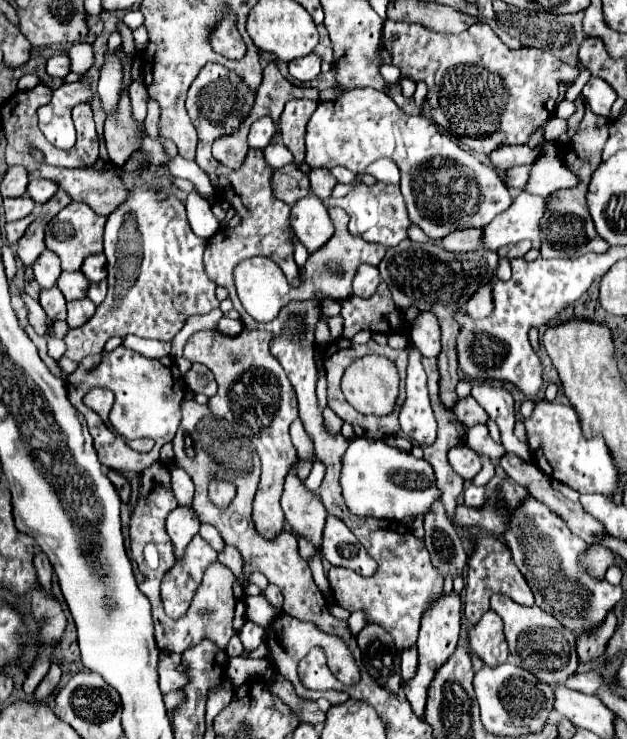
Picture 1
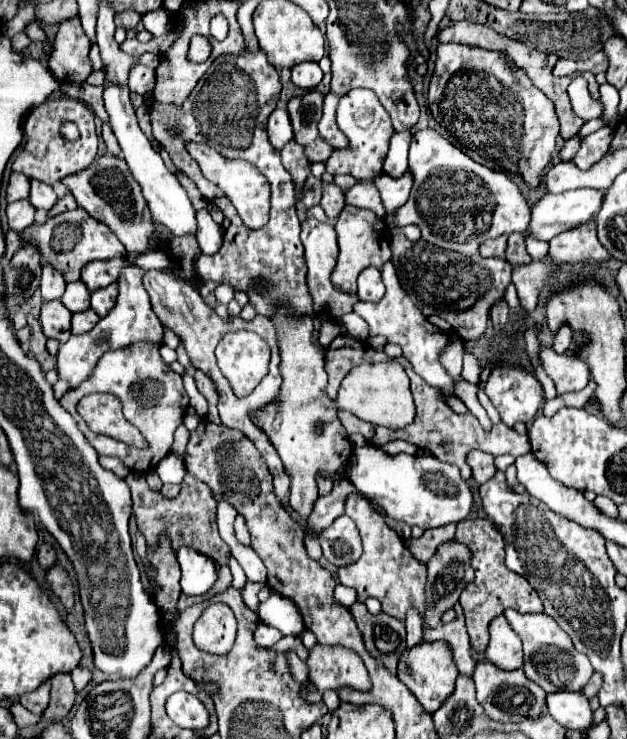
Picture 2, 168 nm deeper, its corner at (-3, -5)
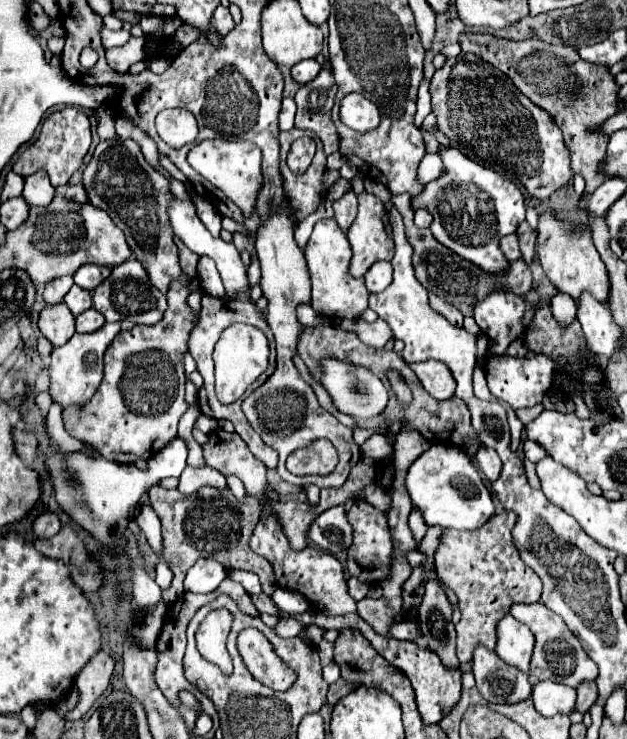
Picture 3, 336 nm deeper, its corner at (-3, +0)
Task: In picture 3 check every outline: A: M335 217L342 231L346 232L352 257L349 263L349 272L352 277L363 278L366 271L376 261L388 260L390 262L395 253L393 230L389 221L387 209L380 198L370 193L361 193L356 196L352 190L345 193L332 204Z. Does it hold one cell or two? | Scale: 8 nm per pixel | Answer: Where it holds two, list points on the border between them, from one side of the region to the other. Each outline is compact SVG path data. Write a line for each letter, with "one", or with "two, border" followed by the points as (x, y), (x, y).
A: two, border (357, 196), (358, 204), (355, 216), (345, 231)

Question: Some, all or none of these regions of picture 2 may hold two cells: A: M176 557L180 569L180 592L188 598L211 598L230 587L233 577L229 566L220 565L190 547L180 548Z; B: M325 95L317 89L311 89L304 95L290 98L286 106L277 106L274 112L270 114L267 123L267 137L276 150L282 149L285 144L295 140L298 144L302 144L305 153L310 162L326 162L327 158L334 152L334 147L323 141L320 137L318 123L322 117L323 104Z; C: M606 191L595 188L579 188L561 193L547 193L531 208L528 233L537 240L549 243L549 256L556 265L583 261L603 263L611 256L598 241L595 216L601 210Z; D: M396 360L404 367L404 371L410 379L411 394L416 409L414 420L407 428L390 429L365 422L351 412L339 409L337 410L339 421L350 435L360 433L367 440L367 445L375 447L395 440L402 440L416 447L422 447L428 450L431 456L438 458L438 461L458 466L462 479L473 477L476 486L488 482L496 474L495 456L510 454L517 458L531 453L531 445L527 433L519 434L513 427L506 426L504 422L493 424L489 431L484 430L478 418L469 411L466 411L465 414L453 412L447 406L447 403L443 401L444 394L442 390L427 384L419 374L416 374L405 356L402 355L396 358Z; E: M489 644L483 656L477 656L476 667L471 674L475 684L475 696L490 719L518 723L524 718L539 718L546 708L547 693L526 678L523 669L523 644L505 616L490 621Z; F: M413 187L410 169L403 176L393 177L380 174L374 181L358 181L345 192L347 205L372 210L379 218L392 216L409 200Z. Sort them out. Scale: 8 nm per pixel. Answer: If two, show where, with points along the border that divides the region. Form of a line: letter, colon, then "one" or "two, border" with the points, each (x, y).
A: two, border (214, 561), (217, 579), (208, 591), (208, 595)
B: two, border (286, 106), (290, 122), (293, 138)
C: two, border (594, 219), (558, 233), (549, 242)
D: two, border (494, 456), (486, 451), (473, 449), (466, 457), (466, 463), (470, 467), (471, 476)
E: two, border (482, 656), (501, 669), (522, 669)
F: two, border (374, 181), (373, 183), (387, 215)

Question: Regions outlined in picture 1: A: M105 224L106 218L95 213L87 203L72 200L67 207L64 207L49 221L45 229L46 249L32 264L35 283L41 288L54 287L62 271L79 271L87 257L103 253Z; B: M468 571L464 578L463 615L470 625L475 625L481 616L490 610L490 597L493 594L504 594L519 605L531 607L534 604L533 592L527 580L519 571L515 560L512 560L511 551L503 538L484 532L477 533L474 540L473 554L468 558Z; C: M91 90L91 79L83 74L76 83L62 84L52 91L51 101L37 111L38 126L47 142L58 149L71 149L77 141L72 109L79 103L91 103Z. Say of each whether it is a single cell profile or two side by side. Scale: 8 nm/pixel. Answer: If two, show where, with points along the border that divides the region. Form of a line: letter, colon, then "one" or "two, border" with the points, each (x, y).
A: two, border (46, 249), (56, 254), (60, 260), (62, 270)
B: one
C: one

